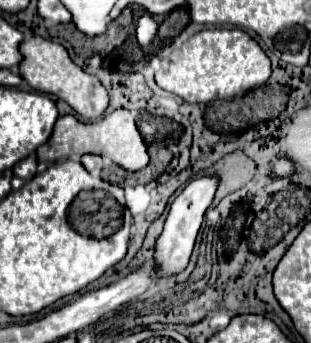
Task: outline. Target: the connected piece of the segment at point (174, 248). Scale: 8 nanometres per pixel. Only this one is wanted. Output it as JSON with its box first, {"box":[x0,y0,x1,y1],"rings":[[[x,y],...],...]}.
{"box":[156,176,218,278],"rings":[[[200,176],[200,178],[192,180],[182,190],[180,196],[174,198],[174,202],[170,206],[170,212],[168,212],[168,218],[166,218],[166,224],[164,224],[164,232],[162,232],[162,236],[156,242],[156,256],[158,256],[158,264],[160,264],[160,278],[178,274],[178,272],[182,272],[188,266],[188,260],[190,260],[190,254],[192,254],[192,248],[194,248],[194,242],[196,242],[196,236],[198,236],[198,230],[202,226],[204,212],[210,208],[216,190],[218,190],[218,178],[216,176]]]}

